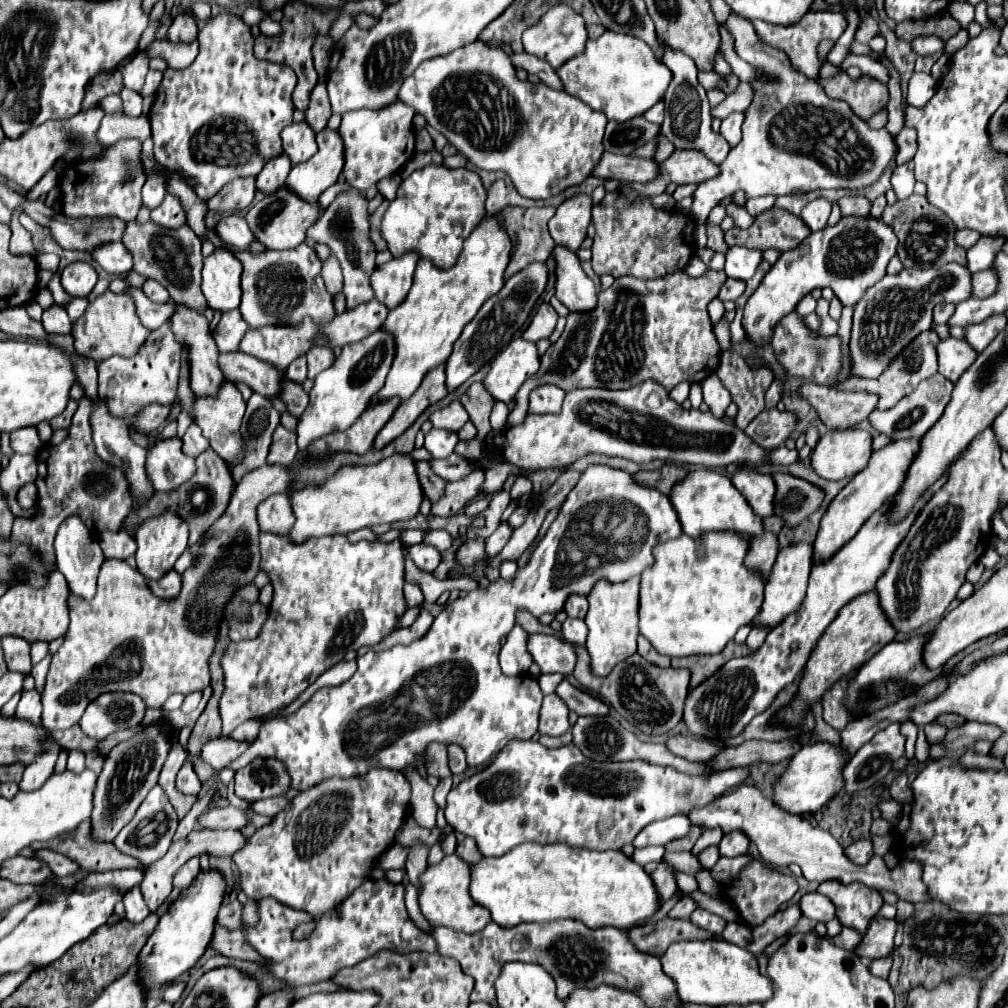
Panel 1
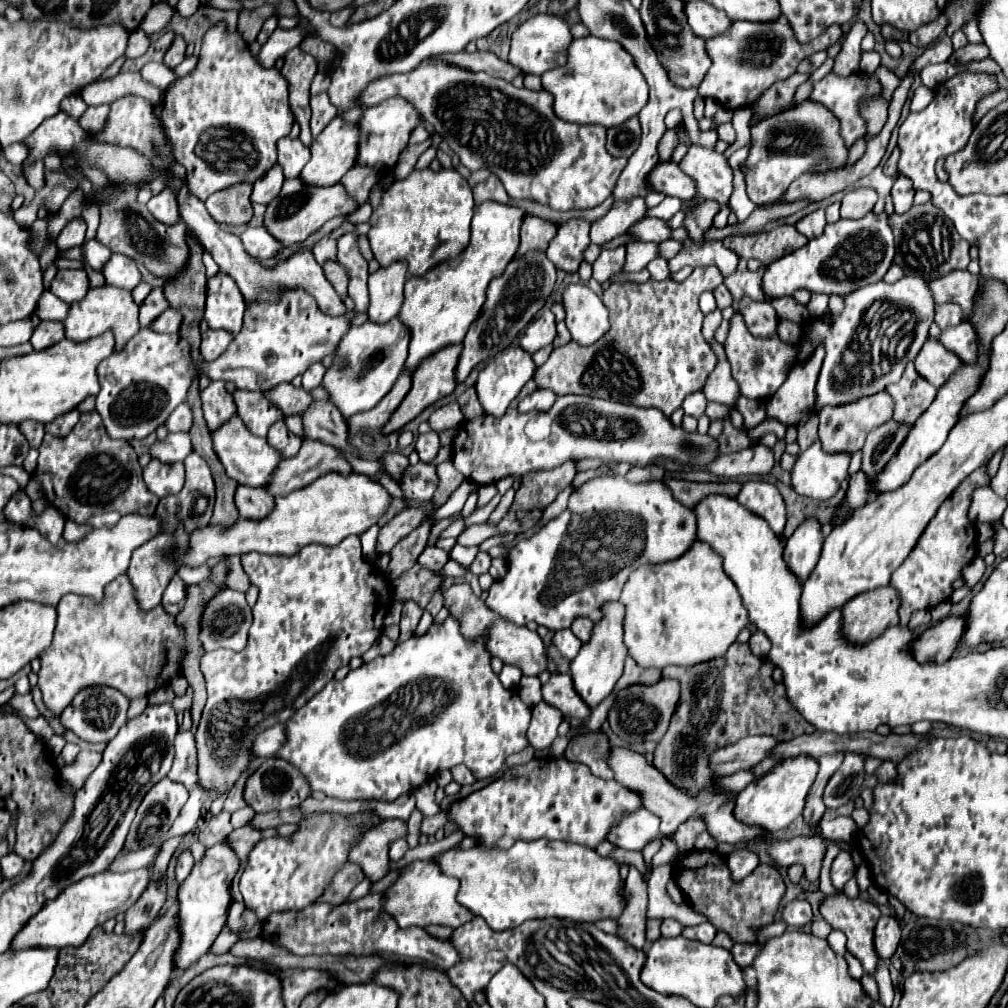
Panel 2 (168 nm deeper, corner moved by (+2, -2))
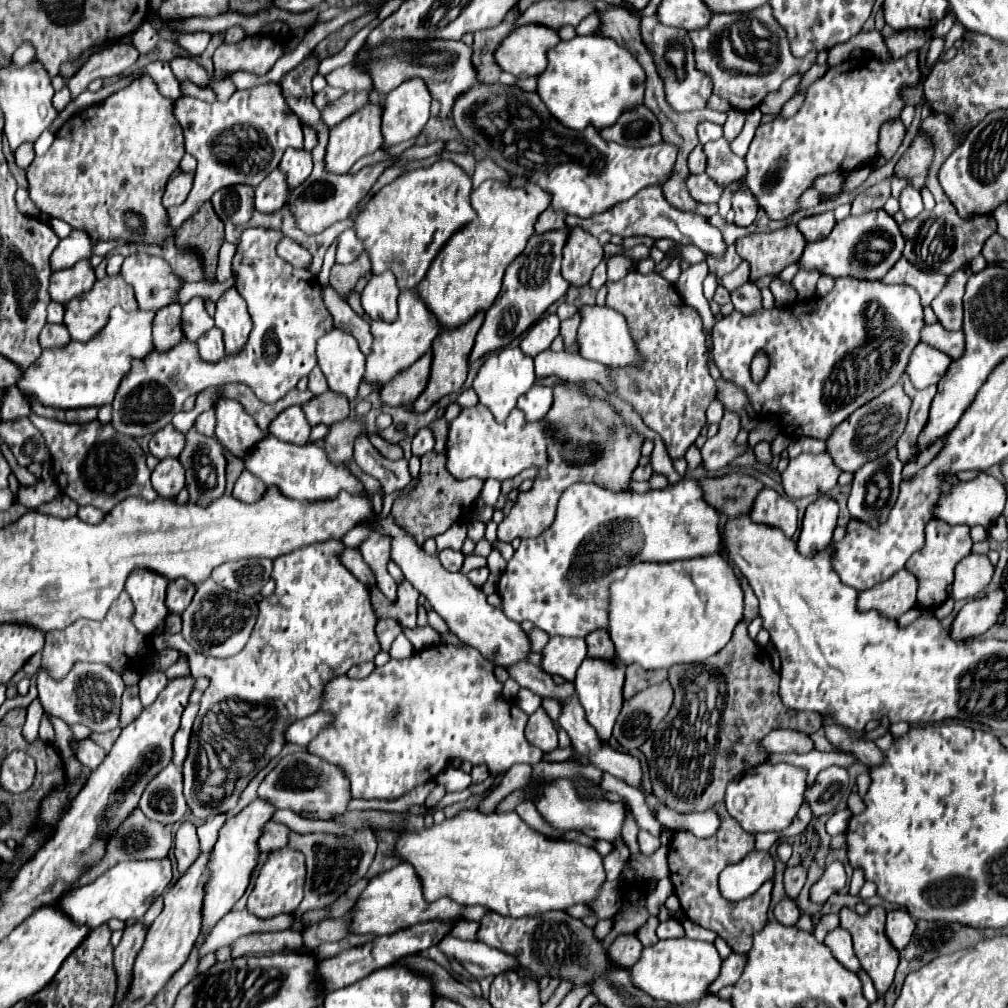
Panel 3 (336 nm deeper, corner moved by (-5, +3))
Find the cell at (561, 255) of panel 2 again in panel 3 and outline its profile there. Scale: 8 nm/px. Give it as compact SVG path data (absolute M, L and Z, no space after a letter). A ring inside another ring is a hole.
M572 228L564 244L562 256L562 276L574 284L584 286L590 282L594 266L602 262L602 246L596 236L582 232L582 228Z

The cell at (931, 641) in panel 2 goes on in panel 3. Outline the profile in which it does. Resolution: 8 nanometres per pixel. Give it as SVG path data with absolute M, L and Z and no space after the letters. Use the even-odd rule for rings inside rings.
M996 590L982 598L974 598L962 606L958 616L952 622L950 636L956 642L966 642L968 638L984 634L992 628L1000 614L1004 612L1004 592Z

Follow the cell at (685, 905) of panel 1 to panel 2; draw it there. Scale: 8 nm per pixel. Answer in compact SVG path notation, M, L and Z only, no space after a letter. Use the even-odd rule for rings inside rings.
M663 919L661 923L661 937L677 937L681 935L683 925L677 919Z

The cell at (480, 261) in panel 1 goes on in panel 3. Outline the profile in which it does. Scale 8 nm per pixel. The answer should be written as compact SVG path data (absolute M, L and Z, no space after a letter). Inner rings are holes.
M486 180L472 190L472 206L478 212L478 218L448 240L430 264L426 278L414 288L428 310L436 316L442 330L458 328L478 312L486 312L492 306L500 292L504 270L518 254L522 254L530 234L534 232L538 214L550 206L550 196L536 184L512 188Z

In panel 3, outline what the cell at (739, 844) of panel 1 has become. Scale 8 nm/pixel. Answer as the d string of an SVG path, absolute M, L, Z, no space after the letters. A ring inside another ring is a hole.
M754 850L738 864L728 866L720 874L720 892L726 900L738 902L752 896L774 874L774 858L770 852Z

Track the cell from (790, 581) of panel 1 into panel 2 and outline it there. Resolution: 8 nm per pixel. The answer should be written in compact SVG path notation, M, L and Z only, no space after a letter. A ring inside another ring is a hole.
M807 517L787 539L783 557L789 569L801 577L801 581L805 581L817 565L823 541L825 535L821 533L821 523L815 517Z

